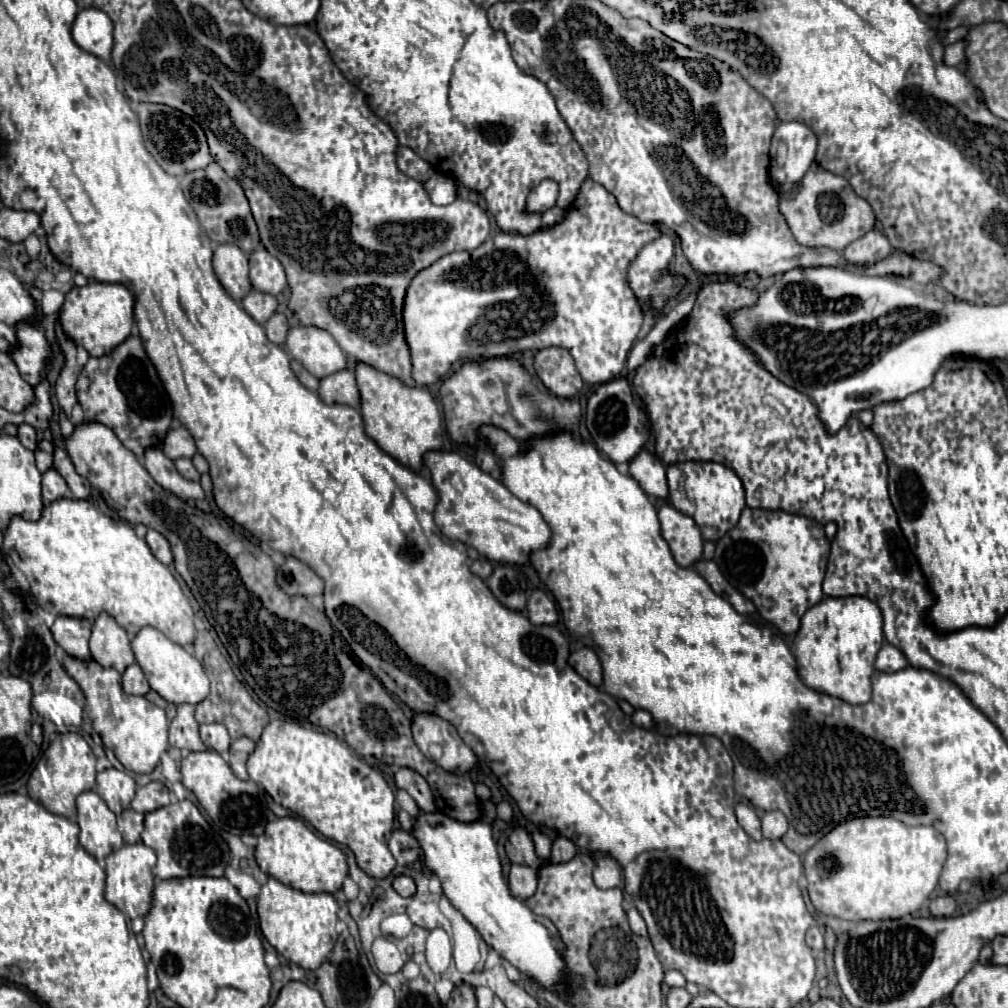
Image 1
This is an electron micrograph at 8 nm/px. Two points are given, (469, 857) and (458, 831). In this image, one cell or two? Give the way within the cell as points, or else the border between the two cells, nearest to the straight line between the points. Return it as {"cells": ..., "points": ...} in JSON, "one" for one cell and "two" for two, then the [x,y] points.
{"cells":"one","points":[[459,851]]}

